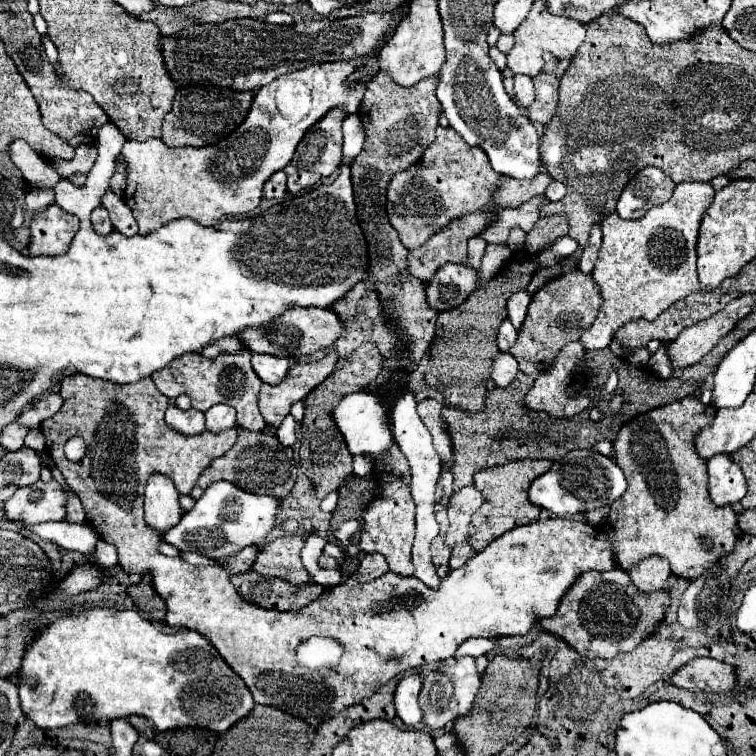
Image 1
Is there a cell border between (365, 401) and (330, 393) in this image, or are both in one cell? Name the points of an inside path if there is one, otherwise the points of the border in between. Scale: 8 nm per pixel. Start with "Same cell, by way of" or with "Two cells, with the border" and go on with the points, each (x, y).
Two cells, with the border (354, 456), (349, 452), (349, 449), (346, 449), (342, 434), (338, 433), (333, 418), (330, 417), (330, 411), (347, 394), (362, 391)

